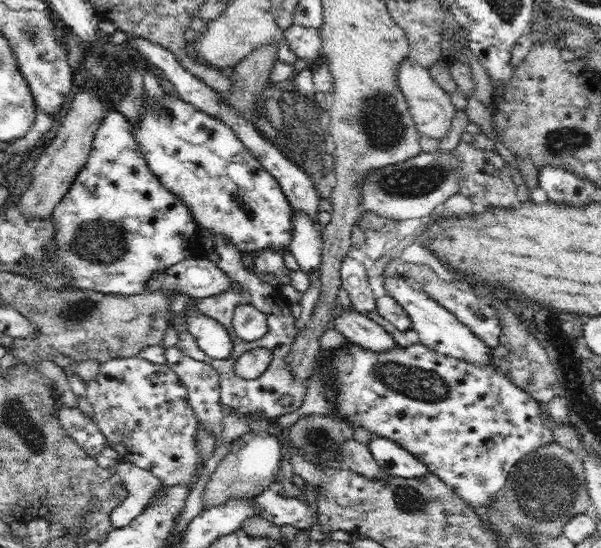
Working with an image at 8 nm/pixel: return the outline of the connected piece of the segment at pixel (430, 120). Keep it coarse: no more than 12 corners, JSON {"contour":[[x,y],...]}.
{"contour":[[410,56],[397,72],[419,134],[444,138],[457,111]]}

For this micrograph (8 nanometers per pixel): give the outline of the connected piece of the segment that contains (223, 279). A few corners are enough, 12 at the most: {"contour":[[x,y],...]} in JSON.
{"contour":[[208,258],[184,260],[146,290],[214,296],[232,281]]}

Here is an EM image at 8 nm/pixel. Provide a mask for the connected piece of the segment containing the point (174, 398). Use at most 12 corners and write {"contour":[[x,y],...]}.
{"contour":[[113,358],[86,383],[122,461],[198,482],[198,419],[166,362]]}

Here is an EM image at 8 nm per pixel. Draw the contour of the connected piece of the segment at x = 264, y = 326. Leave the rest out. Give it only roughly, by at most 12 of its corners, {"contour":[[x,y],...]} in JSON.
{"contour":[[238,304],[235,334],[246,343],[269,330],[267,317],[250,304]]}

